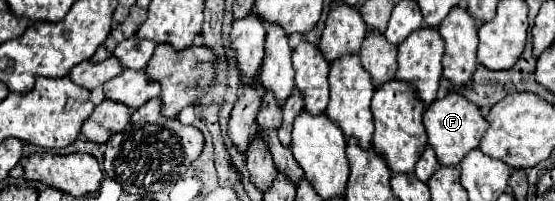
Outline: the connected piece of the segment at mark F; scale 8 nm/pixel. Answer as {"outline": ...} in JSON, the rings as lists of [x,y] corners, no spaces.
{"outline":[[[450,93],[444,99],[434,101],[426,109],[424,127],[426,127],[426,133],[428,133],[428,145],[434,147],[438,163],[446,165],[446,167],[456,167],[458,163],[462,163],[462,159],[466,157],[468,151],[472,151],[480,145],[480,139],[484,137],[484,133],[488,129],[488,123],[480,115],[480,109],[474,103],[470,103],[462,95]]]}

